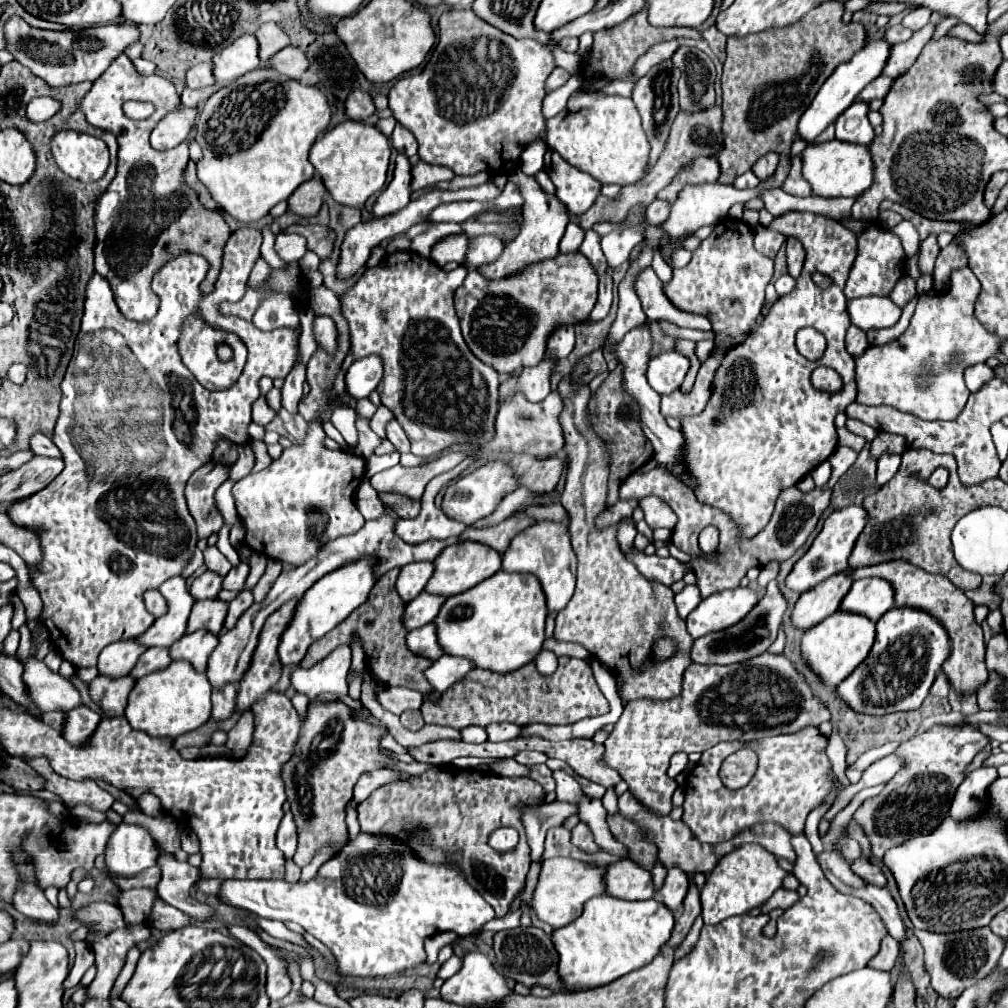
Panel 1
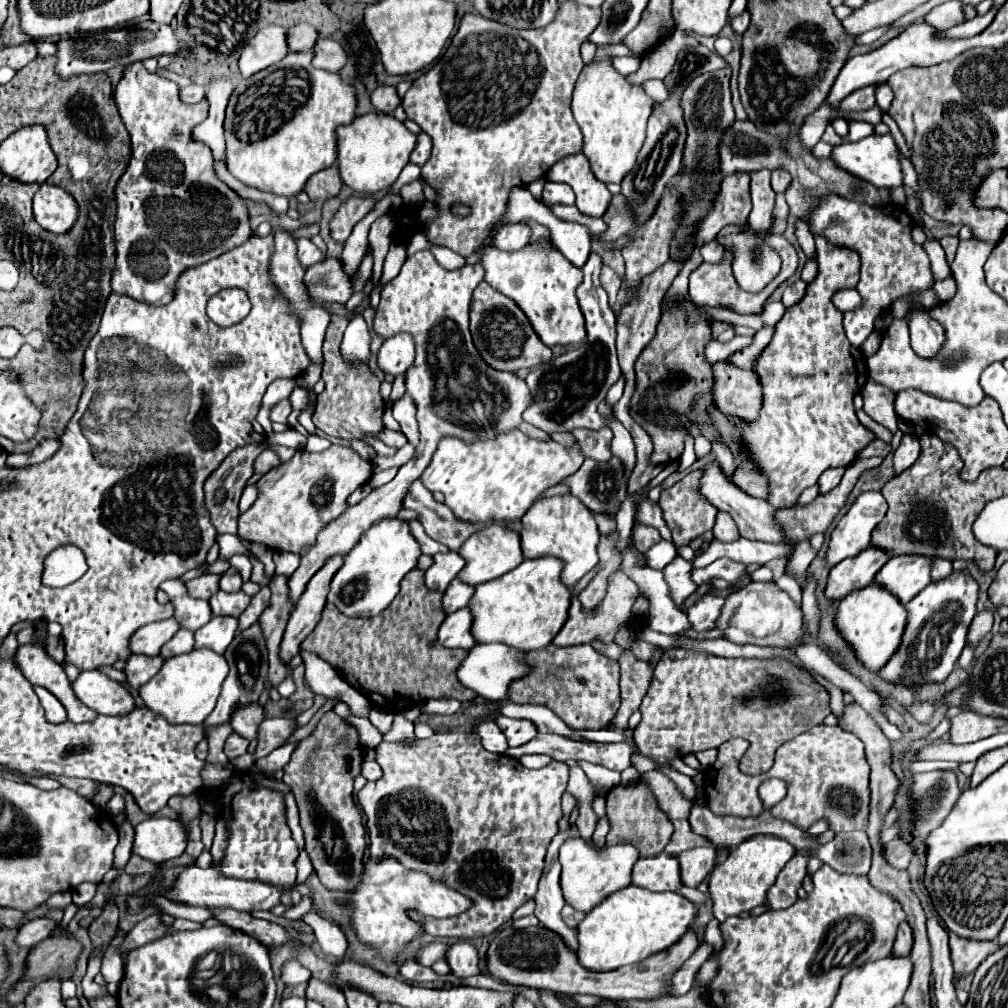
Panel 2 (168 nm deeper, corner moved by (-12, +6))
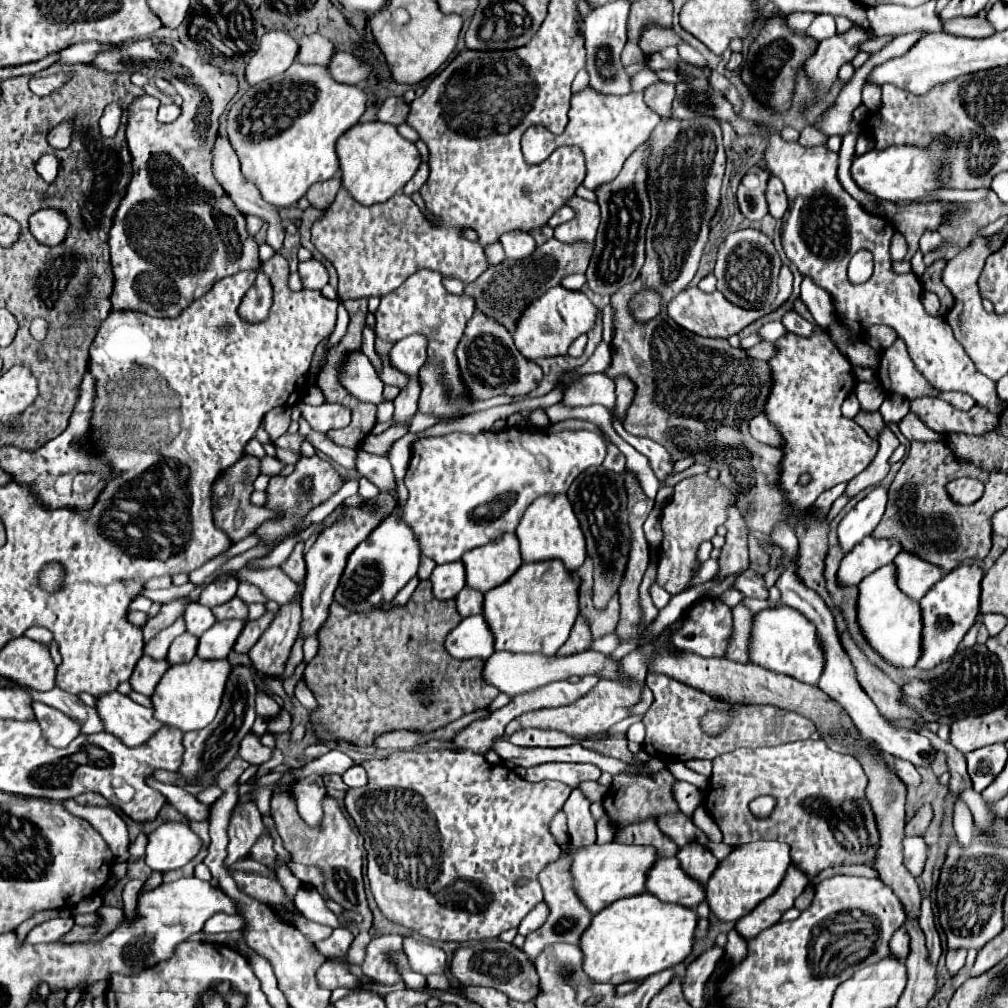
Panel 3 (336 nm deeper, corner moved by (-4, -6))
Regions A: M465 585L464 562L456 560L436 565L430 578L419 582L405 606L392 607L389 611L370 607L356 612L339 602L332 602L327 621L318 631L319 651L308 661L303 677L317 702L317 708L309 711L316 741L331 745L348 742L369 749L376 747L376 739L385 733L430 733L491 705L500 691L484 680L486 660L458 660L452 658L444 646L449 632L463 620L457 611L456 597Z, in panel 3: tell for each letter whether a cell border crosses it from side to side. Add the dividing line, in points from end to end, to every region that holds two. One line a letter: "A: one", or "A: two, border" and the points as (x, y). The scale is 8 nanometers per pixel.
A: two, border (429, 579), (431, 591), (438, 599), (455, 599)

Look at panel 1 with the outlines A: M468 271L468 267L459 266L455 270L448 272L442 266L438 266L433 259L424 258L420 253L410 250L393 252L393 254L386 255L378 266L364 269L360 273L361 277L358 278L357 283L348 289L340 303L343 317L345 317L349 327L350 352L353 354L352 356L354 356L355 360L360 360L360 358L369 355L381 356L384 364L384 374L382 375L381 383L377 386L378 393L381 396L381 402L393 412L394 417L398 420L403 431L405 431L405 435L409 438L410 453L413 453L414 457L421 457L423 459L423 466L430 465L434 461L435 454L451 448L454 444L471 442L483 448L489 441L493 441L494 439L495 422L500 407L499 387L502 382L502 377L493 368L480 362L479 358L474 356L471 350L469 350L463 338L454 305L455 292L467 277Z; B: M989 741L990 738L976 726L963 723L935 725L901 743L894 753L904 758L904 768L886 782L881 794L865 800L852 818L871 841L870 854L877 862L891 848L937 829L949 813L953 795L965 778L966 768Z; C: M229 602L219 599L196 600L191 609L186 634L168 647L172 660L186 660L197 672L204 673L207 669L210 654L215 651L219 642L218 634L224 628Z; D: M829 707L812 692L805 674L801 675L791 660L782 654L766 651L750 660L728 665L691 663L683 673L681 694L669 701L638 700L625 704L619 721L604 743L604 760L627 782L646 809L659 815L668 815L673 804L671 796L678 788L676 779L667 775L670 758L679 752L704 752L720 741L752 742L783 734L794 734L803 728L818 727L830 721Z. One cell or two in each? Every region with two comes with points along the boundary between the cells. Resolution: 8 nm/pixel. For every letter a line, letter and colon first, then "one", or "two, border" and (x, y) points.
A: one
B: one
C: two, border (186, 633), (204, 628), (217, 635)
D: one

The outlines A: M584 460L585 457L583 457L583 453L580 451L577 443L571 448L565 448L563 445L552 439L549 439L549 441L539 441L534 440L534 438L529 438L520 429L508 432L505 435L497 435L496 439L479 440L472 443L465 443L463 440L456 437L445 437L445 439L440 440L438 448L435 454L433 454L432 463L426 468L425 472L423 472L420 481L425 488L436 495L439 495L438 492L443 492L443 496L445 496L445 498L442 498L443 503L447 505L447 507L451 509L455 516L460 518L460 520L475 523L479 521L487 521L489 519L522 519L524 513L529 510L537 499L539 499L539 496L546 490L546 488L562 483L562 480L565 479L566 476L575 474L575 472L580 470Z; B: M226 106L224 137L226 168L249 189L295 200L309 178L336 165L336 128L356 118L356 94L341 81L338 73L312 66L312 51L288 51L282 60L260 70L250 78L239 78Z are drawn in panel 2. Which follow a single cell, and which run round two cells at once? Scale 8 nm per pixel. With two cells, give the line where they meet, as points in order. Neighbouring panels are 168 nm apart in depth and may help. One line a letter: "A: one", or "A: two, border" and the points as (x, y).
A: one
B: one

